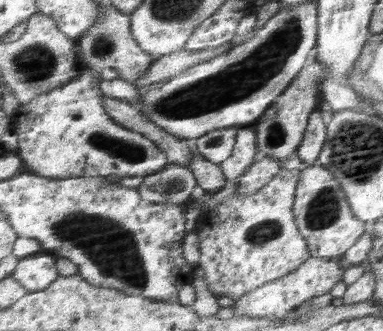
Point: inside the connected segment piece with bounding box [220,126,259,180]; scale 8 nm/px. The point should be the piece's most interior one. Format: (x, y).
(245, 154)

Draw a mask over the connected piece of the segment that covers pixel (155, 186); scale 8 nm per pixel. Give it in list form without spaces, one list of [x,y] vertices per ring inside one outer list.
[[[170,163],[160,172],[148,175],[138,187],[142,199],[158,204],[187,204],[199,185],[190,167]]]

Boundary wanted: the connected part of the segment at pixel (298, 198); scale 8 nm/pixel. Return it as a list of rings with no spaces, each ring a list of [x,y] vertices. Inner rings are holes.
[[[318,164],[304,166],[296,184],[293,202],[294,222],[308,243],[312,258],[339,258],[352,248],[365,233],[366,221],[353,213],[346,201],[340,182],[334,179],[327,168]]]

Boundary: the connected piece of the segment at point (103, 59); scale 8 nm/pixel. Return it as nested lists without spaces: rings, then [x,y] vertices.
[[[108,1],[102,3],[102,18],[94,26],[86,38],[79,41],[86,63],[92,69],[114,68],[124,79],[136,82],[138,78],[146,76],[152,66],[157,62],[152,54],[149,54],[139,44],[136,35],[132,33],[132,15],[123,13]]]

